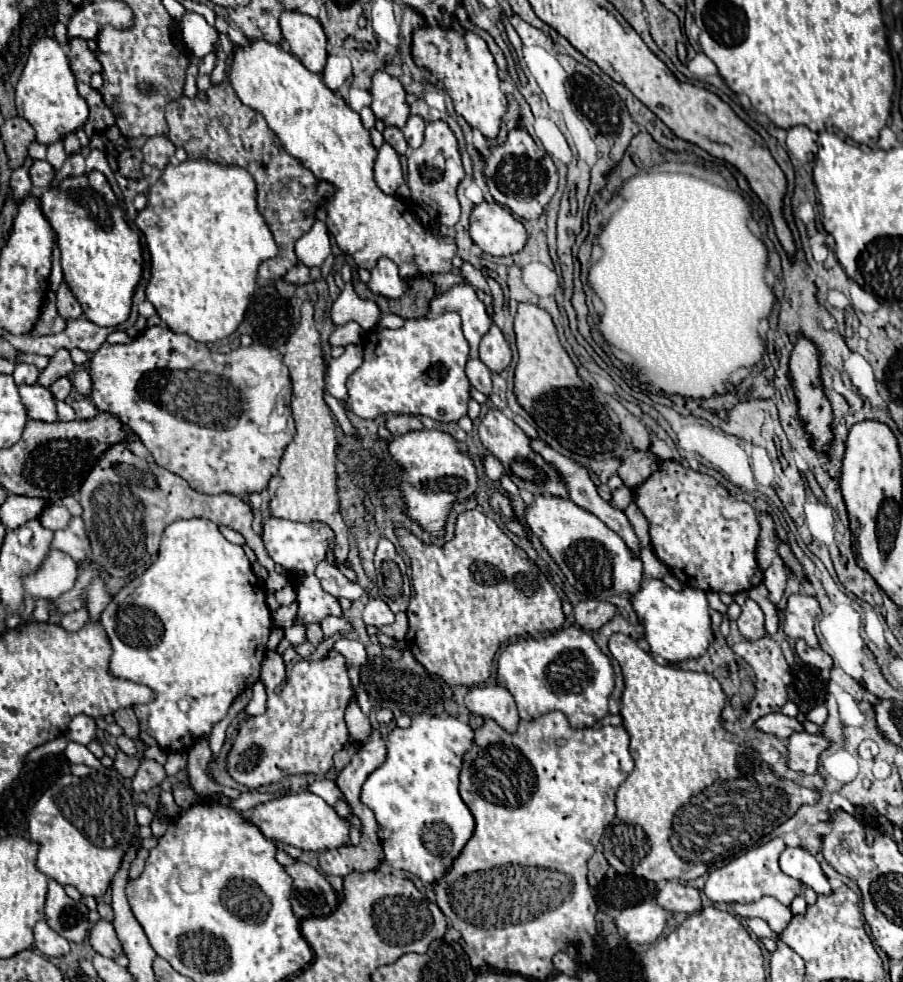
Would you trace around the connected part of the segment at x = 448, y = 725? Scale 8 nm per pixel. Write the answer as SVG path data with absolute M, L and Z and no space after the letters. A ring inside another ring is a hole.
M424 715L412 717L412 725L402 729L394 727L388 735L386 761L366 779L360 801L372 809L378 823L378 839L382 843L386 863L398 871L410 871L426 883L440 879L450 863L458 857L474 831L474 817L458 795L458 773L462 757L474 745L474 731L466 721L452 715Z

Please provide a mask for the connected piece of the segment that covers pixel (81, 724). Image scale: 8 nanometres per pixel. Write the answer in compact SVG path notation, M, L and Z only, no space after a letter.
M86 715L74 717L68 731L66 731L68 741L76 741L82 745L88 745L94 737L96 737L96 723L92 717L86 717Z

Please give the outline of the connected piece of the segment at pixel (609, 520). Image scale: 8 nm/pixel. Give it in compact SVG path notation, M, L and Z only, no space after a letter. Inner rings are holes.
M530 439L530 445L534 445L534 453L538 453L544 461L550 461L550 465L554 465L554 469L558 469L558 475L562 477L562 483L564 483L564 485L566 485L566 489L568 489L568 497L570 497L578 507L582 507L582 509L590 511L590 513L592 513L592 515L596 515L600 521L604 521L604 523L606 523L614 533L618 533L618 535L626 541L626 545L630 545L630 551L632 551L636 557L640 557L640 543L638 543L638 537L636 537L636 533L634 533L634 529L632 529L630 521L626 519L626 515L624 515L622 511L614 509L608 501L604 501L604 499L598 495L596 485L594 485L594 481L592 481L590 473L588 473L588 469L586 469L584 465L580 465L580 463L572 461L570 457L560 455L560 453L558 453L558 451L554 451L548 443L544 443L542 439Z

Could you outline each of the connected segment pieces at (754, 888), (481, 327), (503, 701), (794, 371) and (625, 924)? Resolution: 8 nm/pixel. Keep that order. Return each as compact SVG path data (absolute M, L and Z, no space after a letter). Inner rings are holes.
M780 837L753 847L710 873L704 893L712 903L754 903L764 895L776 897L782 905L790 905L792 899L802 891L802 883L784 875L778 867L778 857L784 851L784 841Z
M462 283L452 285L446 291L436 291L430 301L430 313L456 311L462 317L462 331L470 345L470 357L478 357L478 343L482 335L490 329L490 317L486 315L484 303L476 297L474 287Z
M500 685L472 687L464 699L472 715L494 719L502 729L514 733L518 729L518 711L512 695Z
M798 339L792 355L790 355L790 379L800 403L800 419L806 423L806 431L814 437L814 447L818 451L826 451L828 443L832 439L830 433L830 421L832 421L832 409L830 401L824 397L822 383L820 383L820 365L818 365L818 349L808 339Z
M652 901L627 907L614 919L618 935L628 943L652 943L668 921L670 913Z

